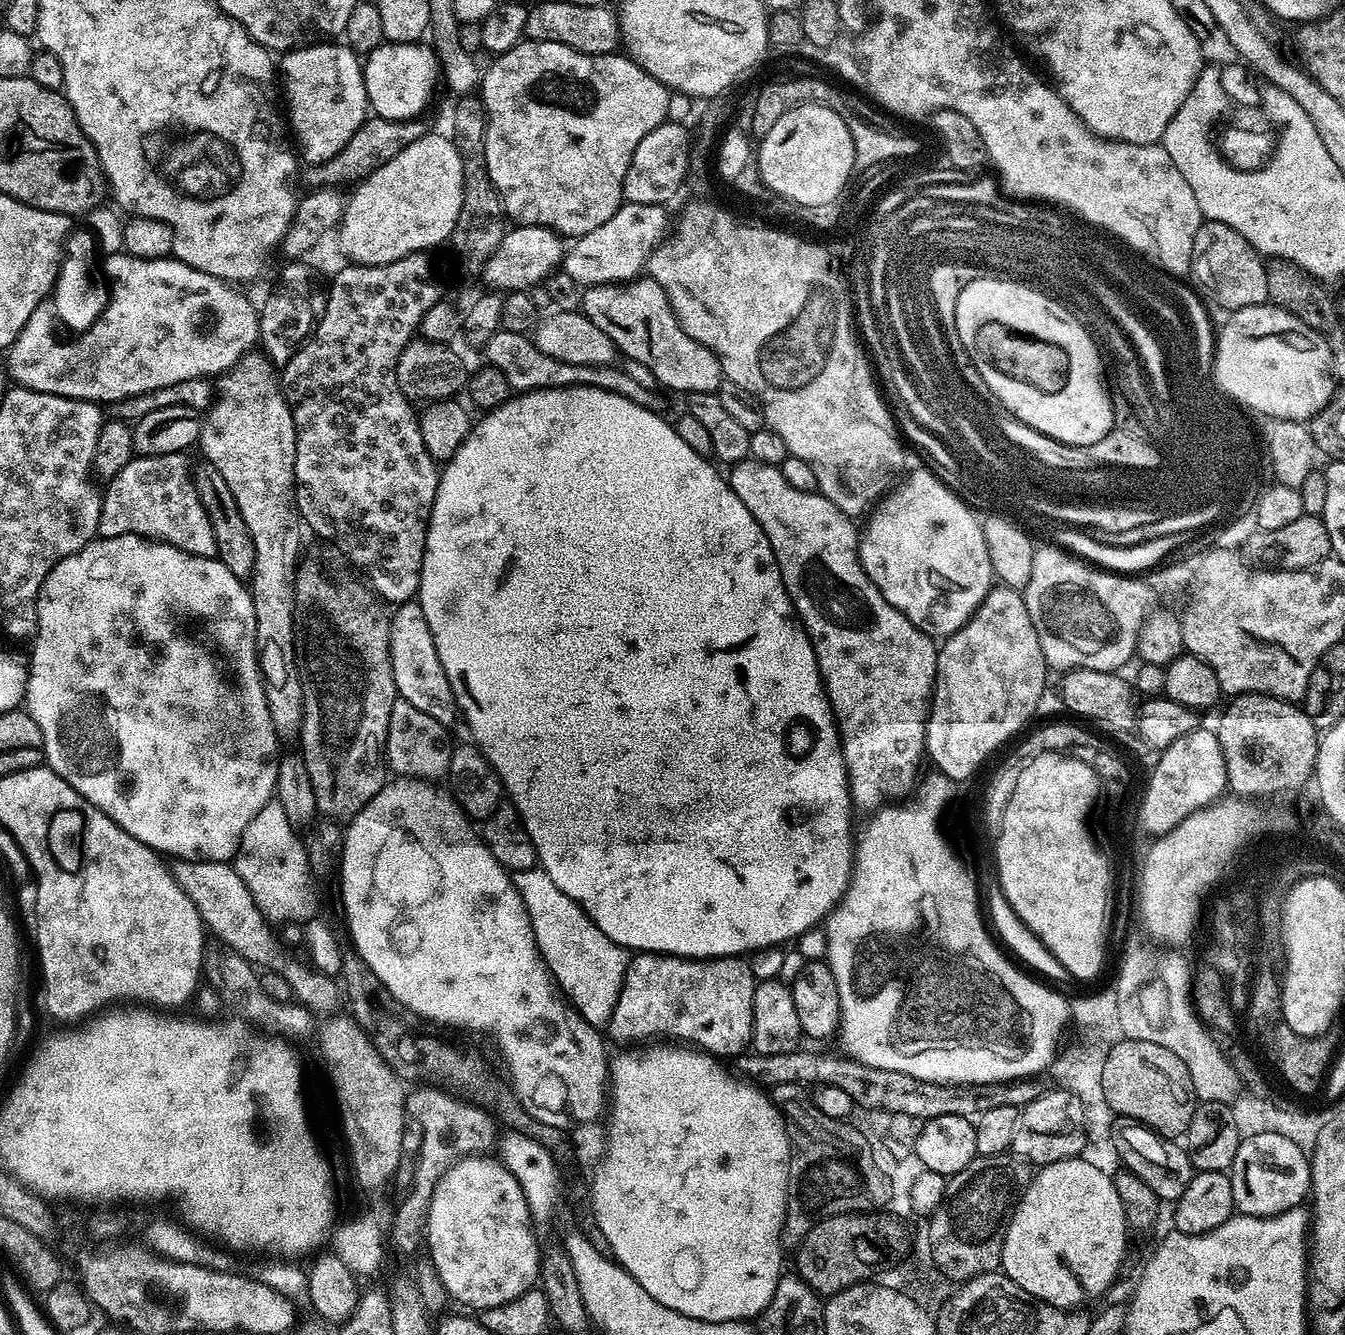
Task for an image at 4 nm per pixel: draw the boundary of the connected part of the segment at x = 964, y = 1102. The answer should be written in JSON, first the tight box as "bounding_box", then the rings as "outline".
{"bounding_box":[738,1048,1042,1118],"outline":[[[797,1048],[786,1054],[758,1055],[744,1054],[738,1063],[751,1079],[761,1085],[773,1088],[784,1084],[803,1084],[805,1086],[834,1085],[850,1095],[852,1102],[860,1106],[882,1108],[886,1114],[896,1111],[908,1111],[919,1115],[920,1108],[926,1104],[926,1118],[940,1117],[942,1114],[954,1114],[958,1117],[974,1118],[997,1106],[1024,1107],[1042,1094],[1042,1088],[1034,1080],[1020,1080],[1003,1084],[943,1085],[926,1083],[920,1079],[912,1079],[909,1075],[898,1074],[897,1071],[878,1070],[866,1067],[856,1060],[845,1056],[818,1054]]]}

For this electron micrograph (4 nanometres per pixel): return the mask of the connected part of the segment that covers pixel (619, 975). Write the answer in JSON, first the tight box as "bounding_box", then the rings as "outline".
{"bounding_box":[530,896,629,1029],"outline":[[[569,896],[554,901],[545,908],[543,915],[530,915],[530,922],[538,950],[560,991],[568,997],[569,1004],[586,1018],[586,1022],[590,1022],[590,1026],[607,1029],[624,985],[629,949],[606,938],[606,934],[598,930],[596,923]]]}

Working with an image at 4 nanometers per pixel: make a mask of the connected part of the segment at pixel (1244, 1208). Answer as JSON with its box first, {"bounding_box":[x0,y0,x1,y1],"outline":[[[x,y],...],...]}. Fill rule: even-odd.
{"bounding_box":[1230,1133,1312,1216],"outline":[[[1274,1133],[1254,1134],[1241,1139],[1238,1154],[1234,1154],[1230,1175],[1236,1203],[1235,1211],[1242,1216],[1277,1216],[1291,1208],[1299,1208],[1305,1203],[1312,1186],[1309,1153],[1296,1146],[1290,1138]]]}

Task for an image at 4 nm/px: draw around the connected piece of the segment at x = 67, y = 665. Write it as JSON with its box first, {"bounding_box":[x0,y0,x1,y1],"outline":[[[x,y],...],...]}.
{"bounding_box":[26,534,282,861],"outline":[[[134,534],[100,536],[82,550],[62,558],[44,579],[36,597],[35,640],[28,666],[26,711],[38,722],[38,730],[42,730],[47,767],[53,768],[82,798],[105,812],[145,847],[168,858],[231,861],[246,826],[273,799],[282,757],[257,660],[254,604],[245,581],[230,574],[224,563],[212,556],[191,556],[173,544],[161,544]]]}

